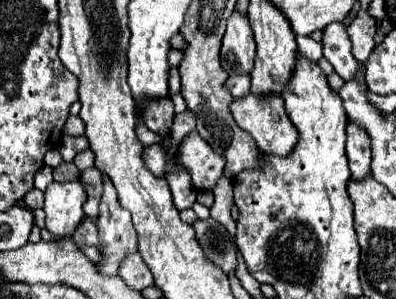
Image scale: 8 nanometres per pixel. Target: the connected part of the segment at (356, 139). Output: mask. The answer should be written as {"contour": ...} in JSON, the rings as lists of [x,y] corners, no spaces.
{"contour":[[[347,122],[347,158],[349,158],[349,170],[351,170],[351,178],[361,180],[363,176],[367,176],[369,172],[369,164],[371,164],[371,138],[367,136],[367,132],[355,124],[355,122]]]}

